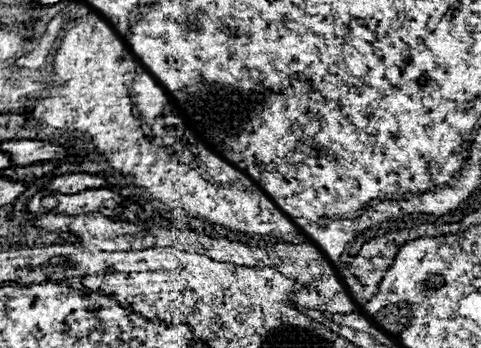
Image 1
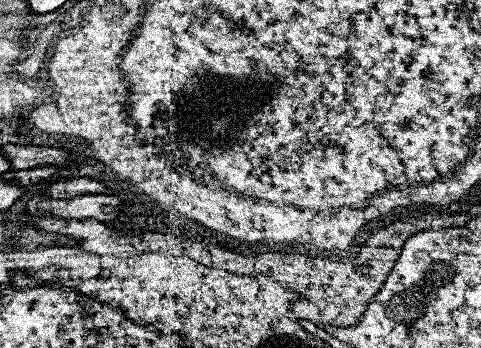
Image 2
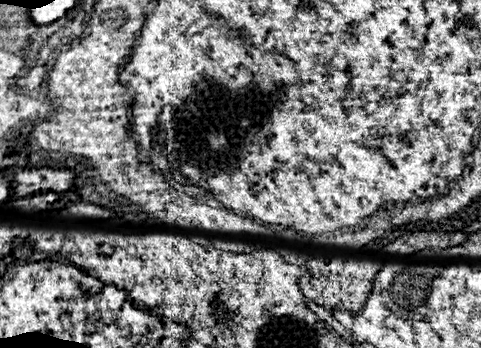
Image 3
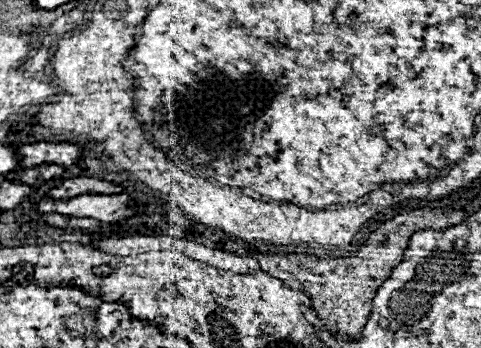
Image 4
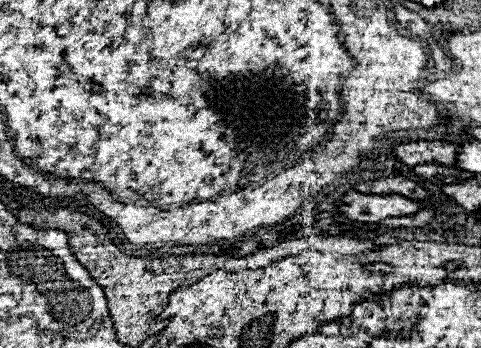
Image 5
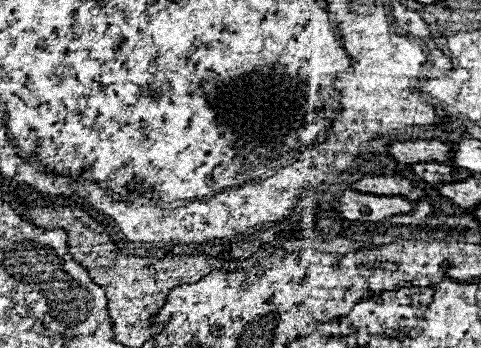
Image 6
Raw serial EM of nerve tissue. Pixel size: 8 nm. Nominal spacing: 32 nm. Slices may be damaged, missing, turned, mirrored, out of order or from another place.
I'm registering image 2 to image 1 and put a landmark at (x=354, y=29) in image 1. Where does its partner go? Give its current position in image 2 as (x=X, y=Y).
(x=359, y=24)

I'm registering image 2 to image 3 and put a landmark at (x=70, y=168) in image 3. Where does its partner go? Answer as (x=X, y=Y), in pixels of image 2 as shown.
(x=72, y=146)

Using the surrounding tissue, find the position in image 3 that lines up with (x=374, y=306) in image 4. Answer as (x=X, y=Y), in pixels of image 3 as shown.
(x=376, y=286)

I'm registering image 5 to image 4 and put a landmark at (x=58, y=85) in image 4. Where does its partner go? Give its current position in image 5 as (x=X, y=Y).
(x=422, y=85)

